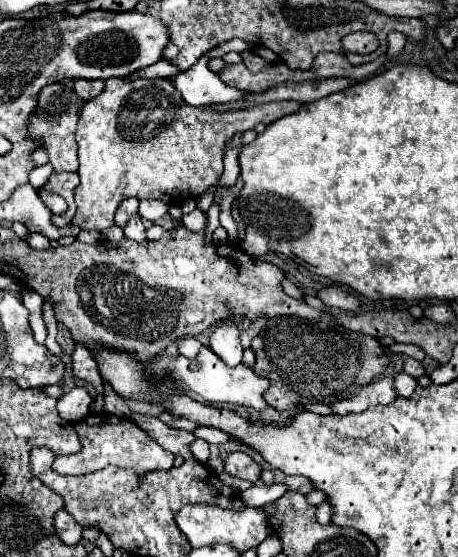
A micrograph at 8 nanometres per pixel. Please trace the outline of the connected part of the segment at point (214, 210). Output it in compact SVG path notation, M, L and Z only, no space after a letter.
M212 204L207 212L207 216L206 239L208 239L208 241L213 241L213 231L220 226L219 207L216 204Z

